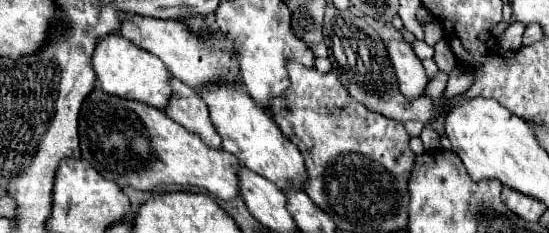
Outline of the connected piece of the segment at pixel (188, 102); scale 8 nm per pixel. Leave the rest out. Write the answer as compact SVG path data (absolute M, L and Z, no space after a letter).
M172 79L170 83L172 83L176 95L170 99L170 105L168 105L168 109L164 109L164 113L170 115L184 129L200 135L208 147L220 149L222 139L210 121L208 105L200 99L200 93L192 87L184 85L178 79Z

